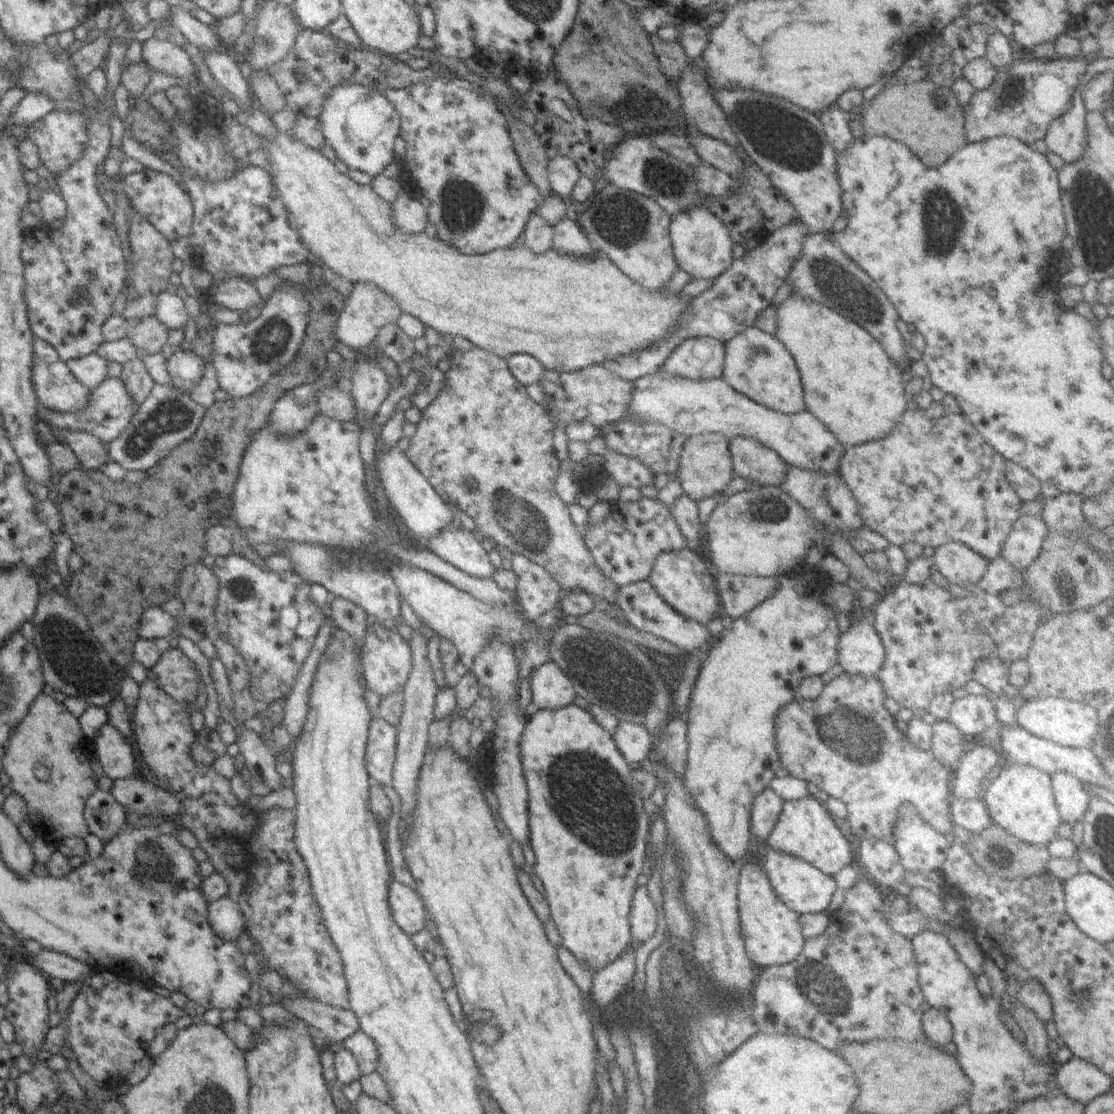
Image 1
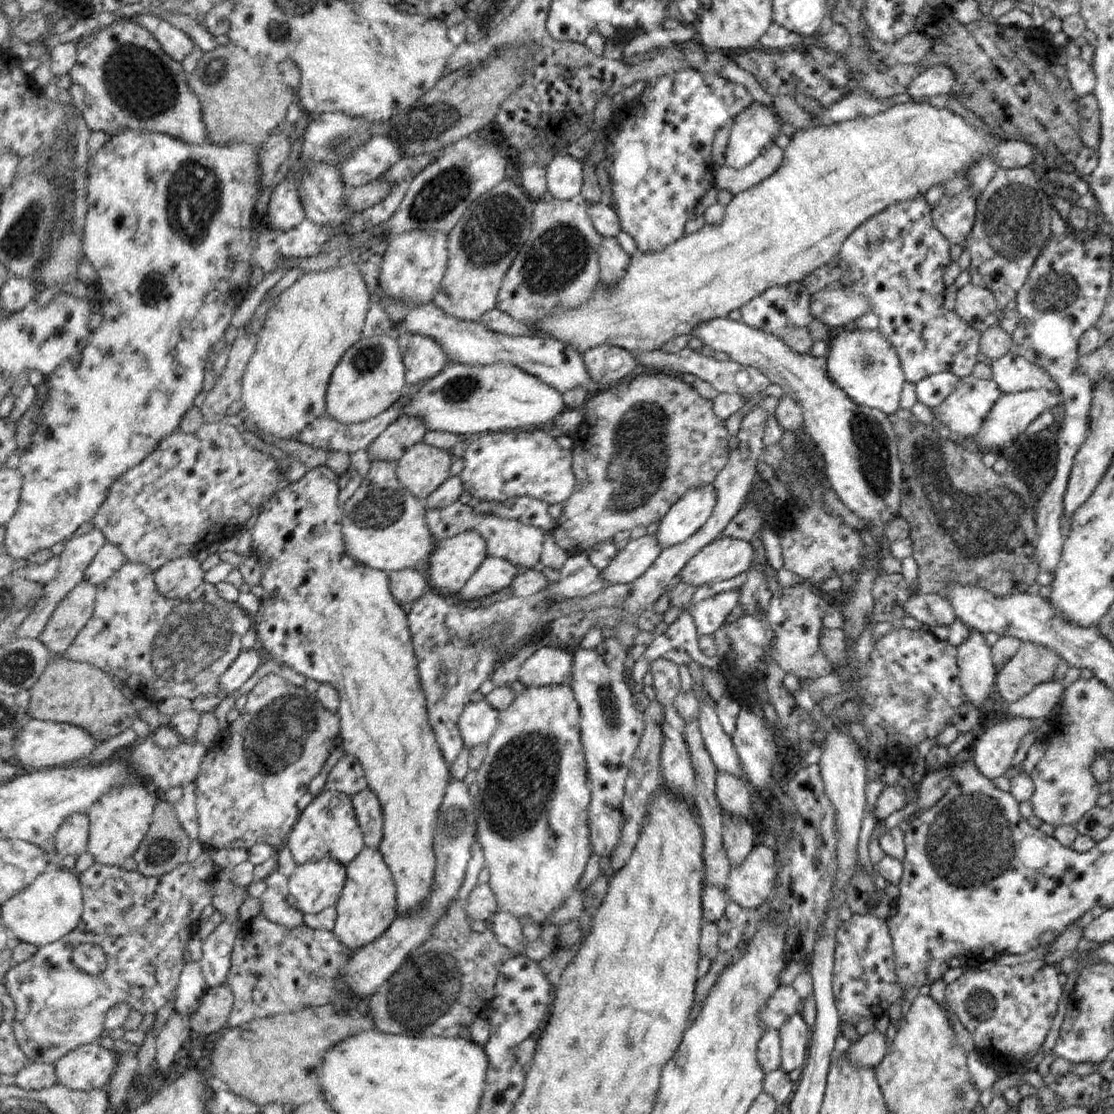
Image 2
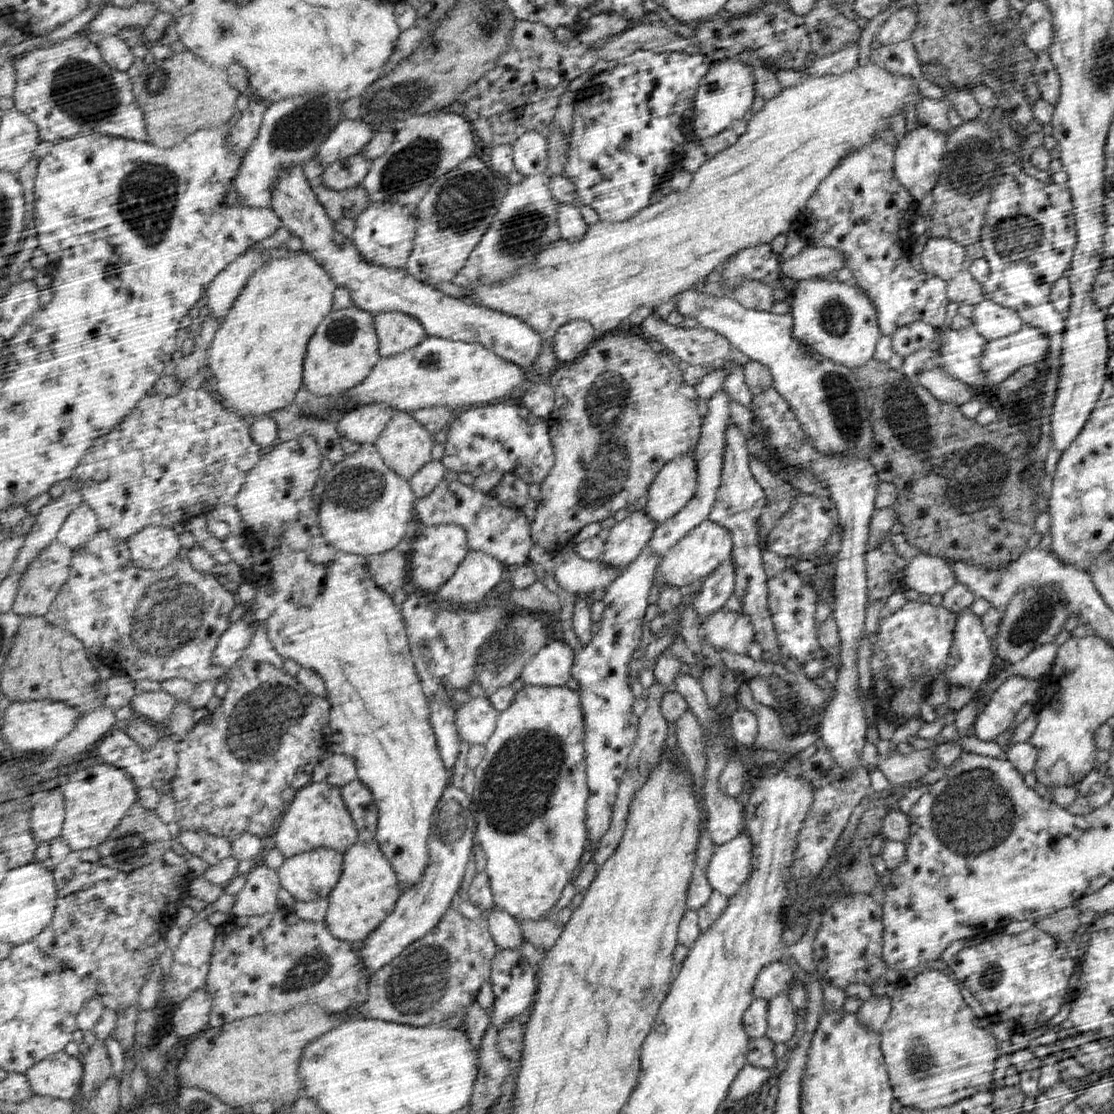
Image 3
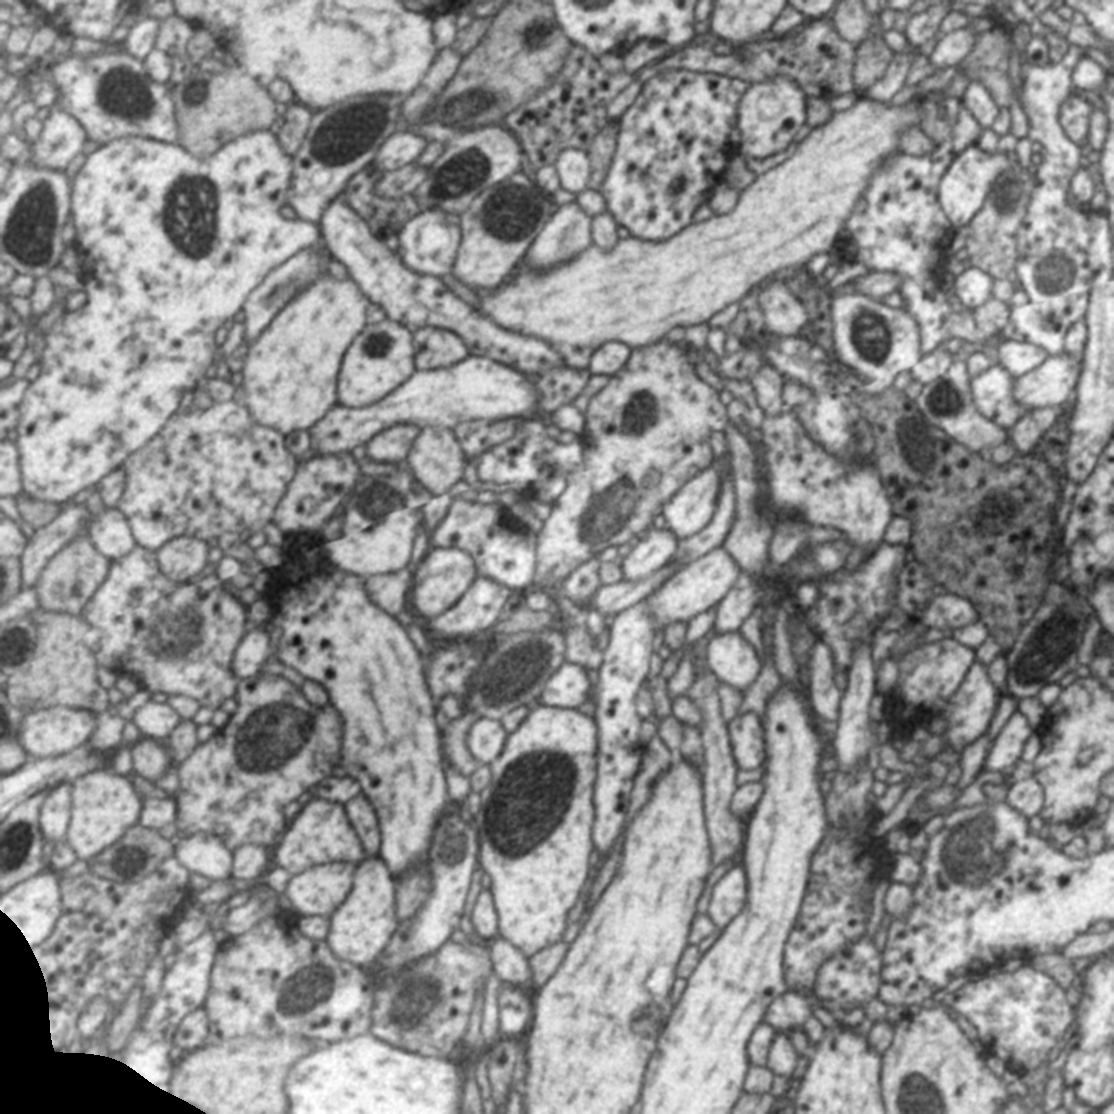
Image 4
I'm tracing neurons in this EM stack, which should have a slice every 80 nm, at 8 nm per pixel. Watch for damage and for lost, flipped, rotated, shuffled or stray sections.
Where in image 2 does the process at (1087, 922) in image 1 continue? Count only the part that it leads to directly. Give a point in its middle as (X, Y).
(47, 911)

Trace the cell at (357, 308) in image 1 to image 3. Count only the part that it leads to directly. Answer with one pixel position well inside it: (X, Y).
(756, 296)

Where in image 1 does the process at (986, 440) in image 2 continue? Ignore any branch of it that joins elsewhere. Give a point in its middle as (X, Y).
(57, 390)

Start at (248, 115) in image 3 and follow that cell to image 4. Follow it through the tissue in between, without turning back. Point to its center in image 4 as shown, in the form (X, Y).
(292, 134)

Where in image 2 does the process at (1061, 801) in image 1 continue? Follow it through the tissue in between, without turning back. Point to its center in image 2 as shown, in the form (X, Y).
(71, 839)

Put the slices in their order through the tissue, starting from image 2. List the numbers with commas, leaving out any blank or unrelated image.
2, 3, 4, 1

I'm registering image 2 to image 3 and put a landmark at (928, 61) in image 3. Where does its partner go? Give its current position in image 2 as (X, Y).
(972, 110)

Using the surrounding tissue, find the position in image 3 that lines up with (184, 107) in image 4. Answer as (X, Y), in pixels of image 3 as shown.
(141, 99)

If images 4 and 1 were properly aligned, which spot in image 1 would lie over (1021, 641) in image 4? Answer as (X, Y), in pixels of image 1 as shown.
(101, 654)

